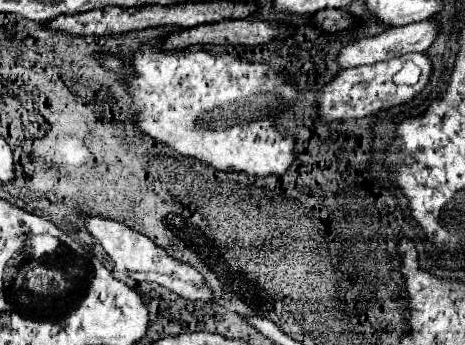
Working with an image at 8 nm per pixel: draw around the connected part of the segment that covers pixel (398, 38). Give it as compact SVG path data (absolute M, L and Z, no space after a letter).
M419 21L419 23L409 23L403 27L391 27L379 35L363 37L363 39L347 43L339 51L337 63L341 69L347 69L347 67L357 67L357 65L373 65L379 61L389 61L389 59L395 59L395 57L401 57L401 55L413 53L413 51L425 51L435 41L437 33L439 33L439 29L437 29L435 21Z

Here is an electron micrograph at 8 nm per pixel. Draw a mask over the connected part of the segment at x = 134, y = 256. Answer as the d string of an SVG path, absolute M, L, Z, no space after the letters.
M79 213L79 219L85 223L85 229L103 245L107 255L115 261L115 269L129 273L137 281L153 281L161 283L163 287L169 287L173 293L191 299L191 301L211 301L211 289L203 281L203 275L195 271L193 267L171 259L161 247L157 247L149 237L129 229L125 223L103 219L103 217L93 217Z

